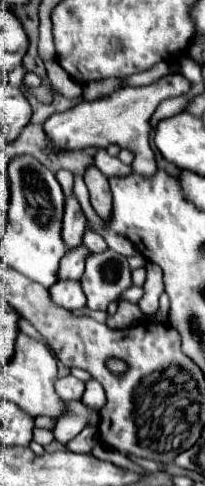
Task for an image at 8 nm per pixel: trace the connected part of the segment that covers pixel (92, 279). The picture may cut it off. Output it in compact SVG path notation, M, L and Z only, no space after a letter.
M105 250L103 254L91 254L87 258L83 274L87 308L107 310L107 306L117 302L127 288L131 288L131 268L125 256Z

